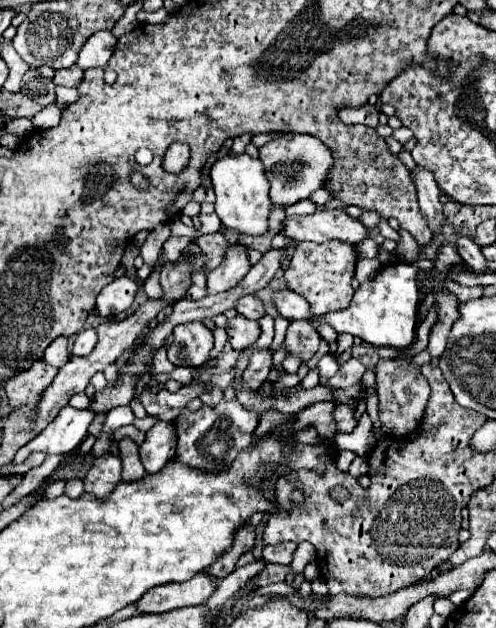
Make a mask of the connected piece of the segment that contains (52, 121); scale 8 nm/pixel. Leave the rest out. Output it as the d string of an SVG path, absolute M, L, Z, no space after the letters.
M55 104L48 105L33 117L34 129L36 131L44 131L58 126L61 115L62 111Z

